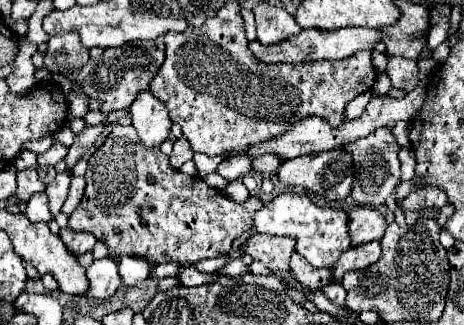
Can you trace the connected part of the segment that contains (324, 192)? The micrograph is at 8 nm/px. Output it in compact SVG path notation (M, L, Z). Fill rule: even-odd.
M334 148L322 154L304 154L292 160L284 160L278 168L278 180L288 186L300 186L312 190L316 196L324 196L330 202L342 200L350 194L354 184L354 162L348 148Z

